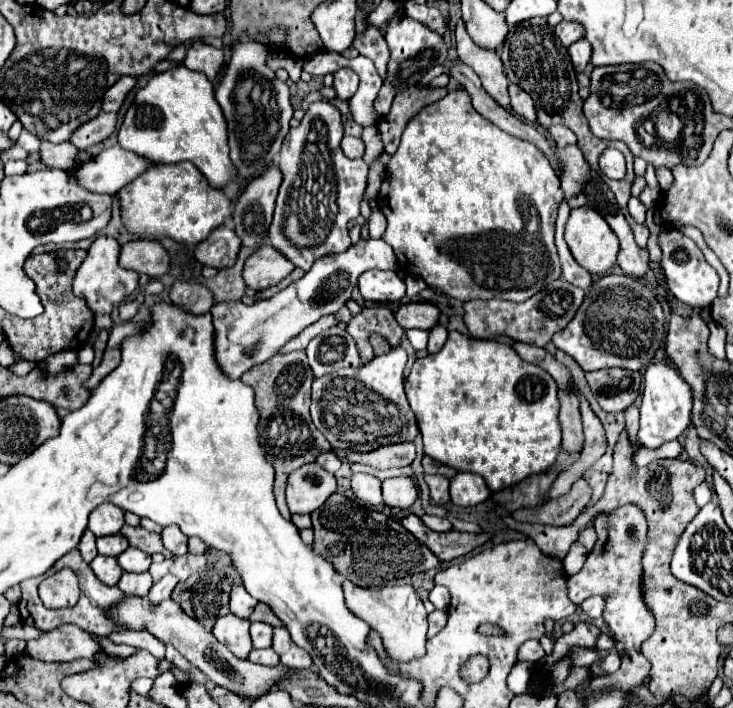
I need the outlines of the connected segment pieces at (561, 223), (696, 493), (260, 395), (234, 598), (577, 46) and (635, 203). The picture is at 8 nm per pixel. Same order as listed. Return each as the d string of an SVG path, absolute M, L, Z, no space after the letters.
M563 200L561 206L559 206L559 216L557 216L557 224L555 224L555 244L557 244L557 250L559 250L559 258L561 258L561 278L565 278L567 282L571 282L575 286L581 286L583 290L589 290L589 286L593 282L591 274L575 262L575 258L573 258L565 238L563 238L565 222L569 218L570 212L571 206L567 204L567 200Z
M703 482L701 486L697 486L697 488L693 491L693 497L695 502L697 502L697 506L705 506L709 500L711 500L711 490L709 490L709 486Z
M305 352L273 356L241 376L241 382L255 390L255 406L259 410L259 442L275 468L275 502L281 516L287 520L291 520L285 504L285 482L289 474L303 464L315 462L317 454L331 450L329 440L317 432L309 414L313 378L315 376L309 370Z
M233 586L229 606L231 606L231 614L239 618L249 618L249 614L253 612L253 606L257 606L257 600L243 586Z
M585 38L577 40L575 44L569 46L569 56L571 56L571 62L573 62L573 68L577 72L583 72L589 68L589 62L591 62L591 54L593 54L593 48L589 46L589 42Z
M631 198L629 200L629 214L633 216L633 220L635 222L639 222L639 224L643 224L645 222L645 206L641 204L641 200L639 198Z

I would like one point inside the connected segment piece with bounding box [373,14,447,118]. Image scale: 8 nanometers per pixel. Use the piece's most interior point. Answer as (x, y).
(415, 49)

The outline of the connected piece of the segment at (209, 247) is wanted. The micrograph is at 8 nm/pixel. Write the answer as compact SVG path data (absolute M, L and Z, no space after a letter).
M219 226L217 230L213 230L213 234L209 234L209 238L205 238L205 242L193 248L193 258L203 266L229 268L237 258L239 246L241 240L237 238L237 234L225 226Z

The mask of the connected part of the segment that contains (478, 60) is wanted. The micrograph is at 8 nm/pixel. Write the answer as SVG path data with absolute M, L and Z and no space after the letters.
M459 20L457 22L457 30L455 30L455 38L457 38L457 54L459 60L465 62L467 66L471 66L475 70L475 74L481 78L481 84L485 88L485 92L505 110L509 110L509 80L507 74L501 66L501 58L497 52L491 50L483 50L479 48L471 36L465 30L465 24Z

